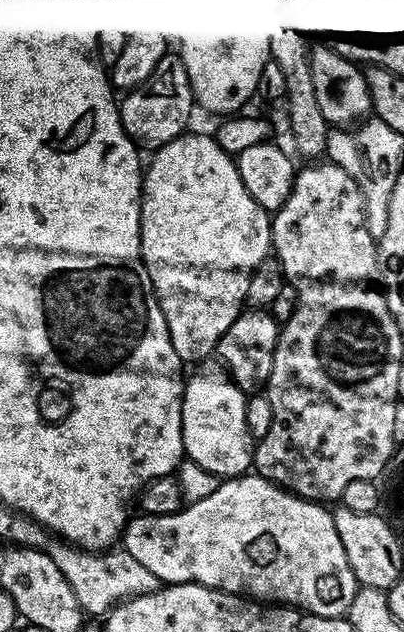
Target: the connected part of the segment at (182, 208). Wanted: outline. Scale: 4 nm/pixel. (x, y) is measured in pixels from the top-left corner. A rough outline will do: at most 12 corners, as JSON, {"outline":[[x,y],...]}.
{"outline":[[216,138],[152,152],[141,259],[182,364],[212,356],[270,254]]}

